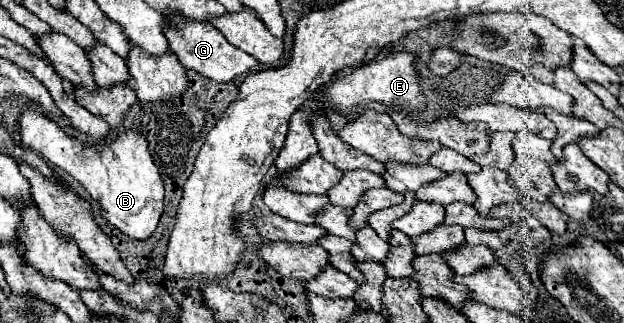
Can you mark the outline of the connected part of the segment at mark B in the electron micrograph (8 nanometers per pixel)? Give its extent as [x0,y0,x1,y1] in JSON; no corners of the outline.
[20,111,164,239]

